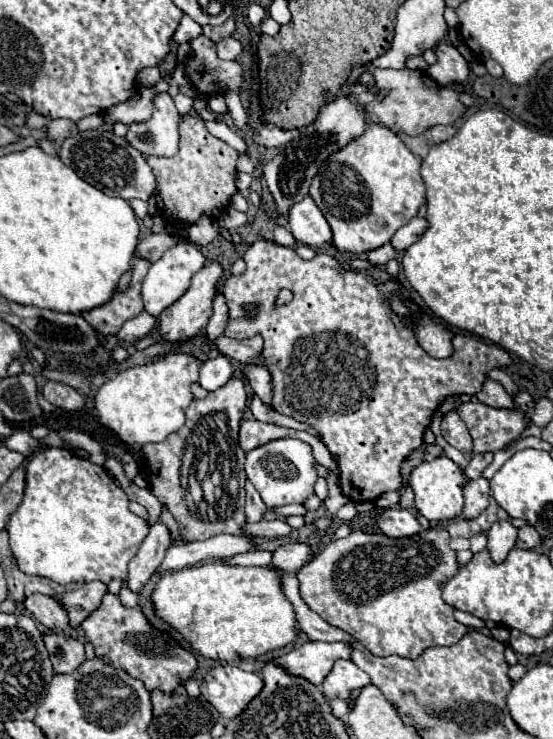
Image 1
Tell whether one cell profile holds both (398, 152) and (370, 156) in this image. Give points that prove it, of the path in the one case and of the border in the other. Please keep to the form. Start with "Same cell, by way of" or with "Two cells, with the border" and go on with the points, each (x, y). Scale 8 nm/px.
Same cell, by way of (384, 157)

